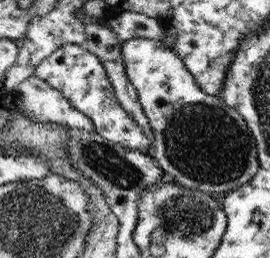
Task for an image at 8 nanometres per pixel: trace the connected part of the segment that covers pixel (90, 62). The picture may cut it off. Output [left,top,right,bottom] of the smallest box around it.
[33,44,151,153]

